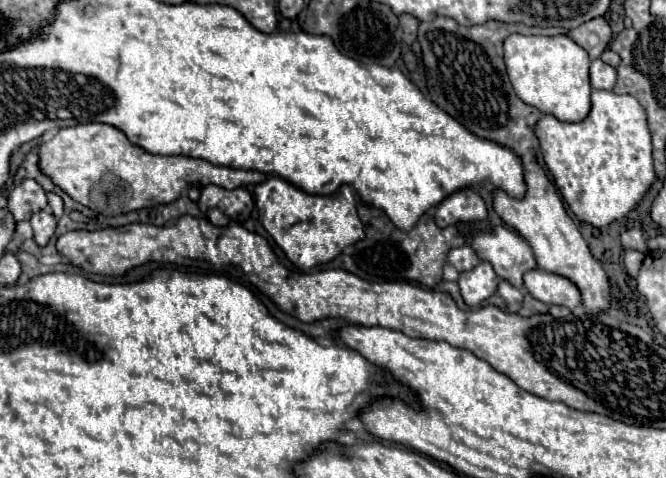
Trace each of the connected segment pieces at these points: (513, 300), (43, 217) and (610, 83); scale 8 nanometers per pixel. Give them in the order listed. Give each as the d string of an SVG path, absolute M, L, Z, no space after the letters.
M502 281L502 283L498 285L498 293L500 293L500 295L504 297L504 301L508 303L508 311L510 311L510 313L516 313L516 311L522 307L522 299L524 299L522 291L516 289L516 287L512 287L508 281Z
M44 209L44 211L34 213L32 219L30 219L30 223L32 223L32 229L34 229L34 239L36 239L36 243L38 243L38 245L46 245L48 239L54 235L56 217Z
M594 59L590 63L590 83L592 83L592 89L606 89L610 91L616 83L616 69L602 63L600 59Z

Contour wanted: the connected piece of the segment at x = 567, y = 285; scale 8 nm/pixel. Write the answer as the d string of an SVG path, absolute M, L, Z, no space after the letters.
M534 269L524 275L524 285L532 297L546 305L564 305L568 309L582 305L580 289L568 277Z

